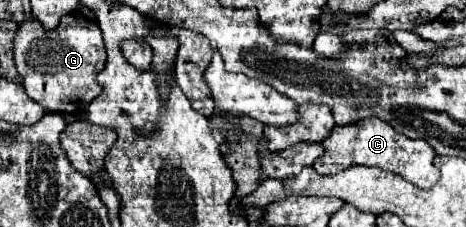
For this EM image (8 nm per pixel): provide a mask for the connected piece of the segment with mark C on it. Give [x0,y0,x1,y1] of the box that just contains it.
[353,118,439,188]

